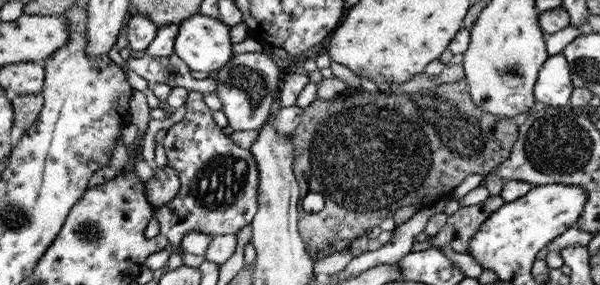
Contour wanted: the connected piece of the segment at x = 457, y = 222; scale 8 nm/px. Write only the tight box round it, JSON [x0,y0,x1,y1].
[432,194,504,253]

